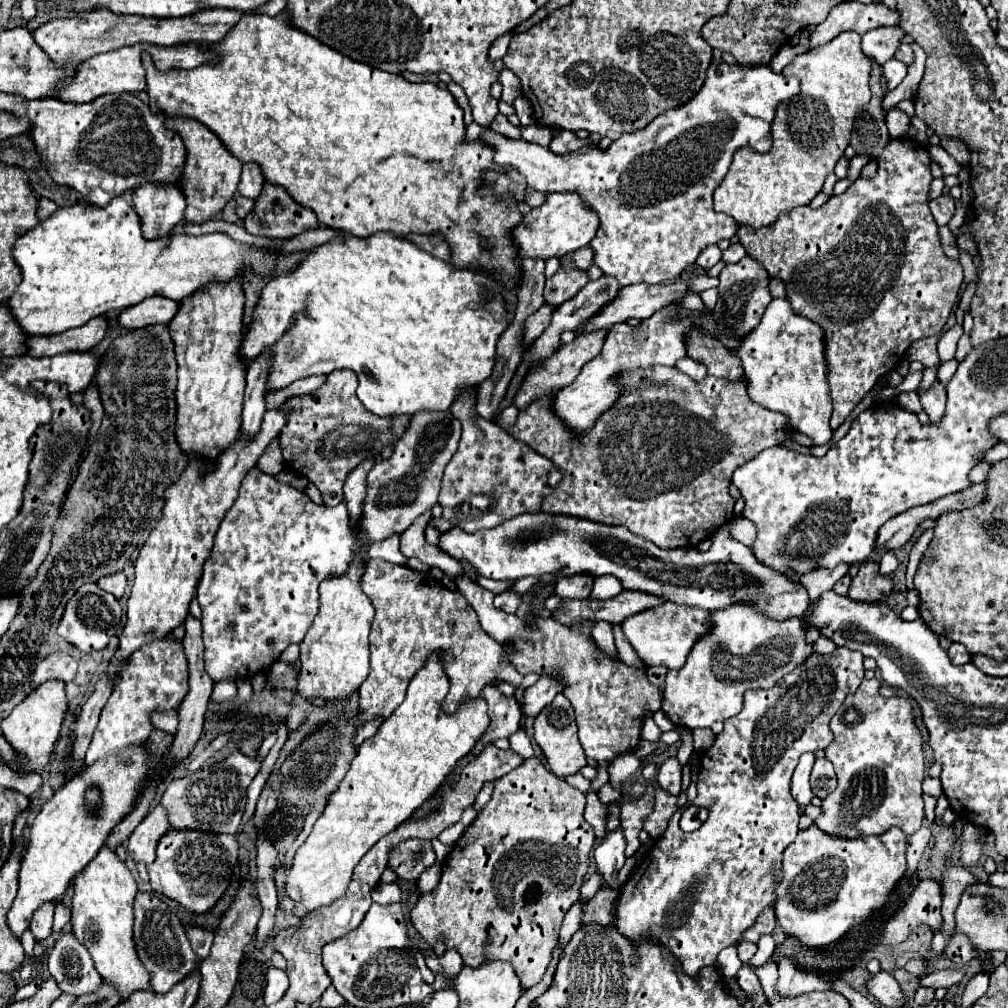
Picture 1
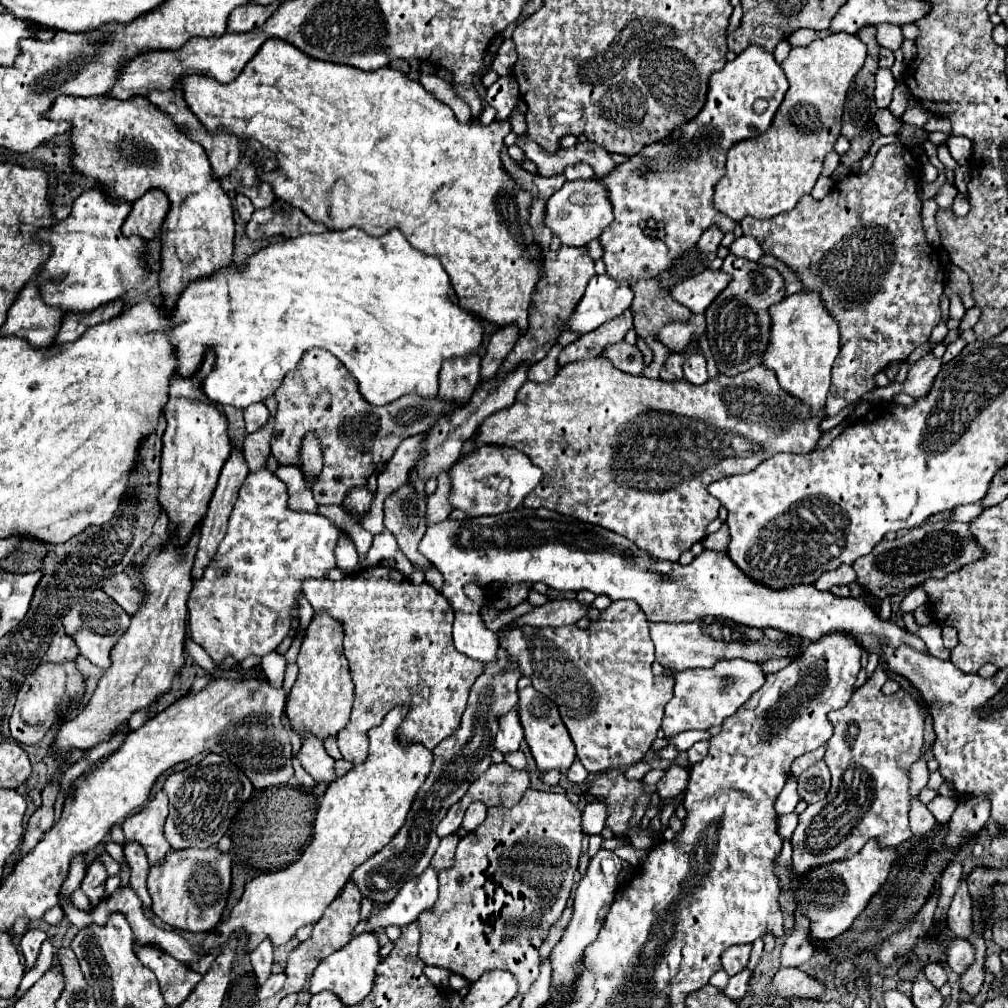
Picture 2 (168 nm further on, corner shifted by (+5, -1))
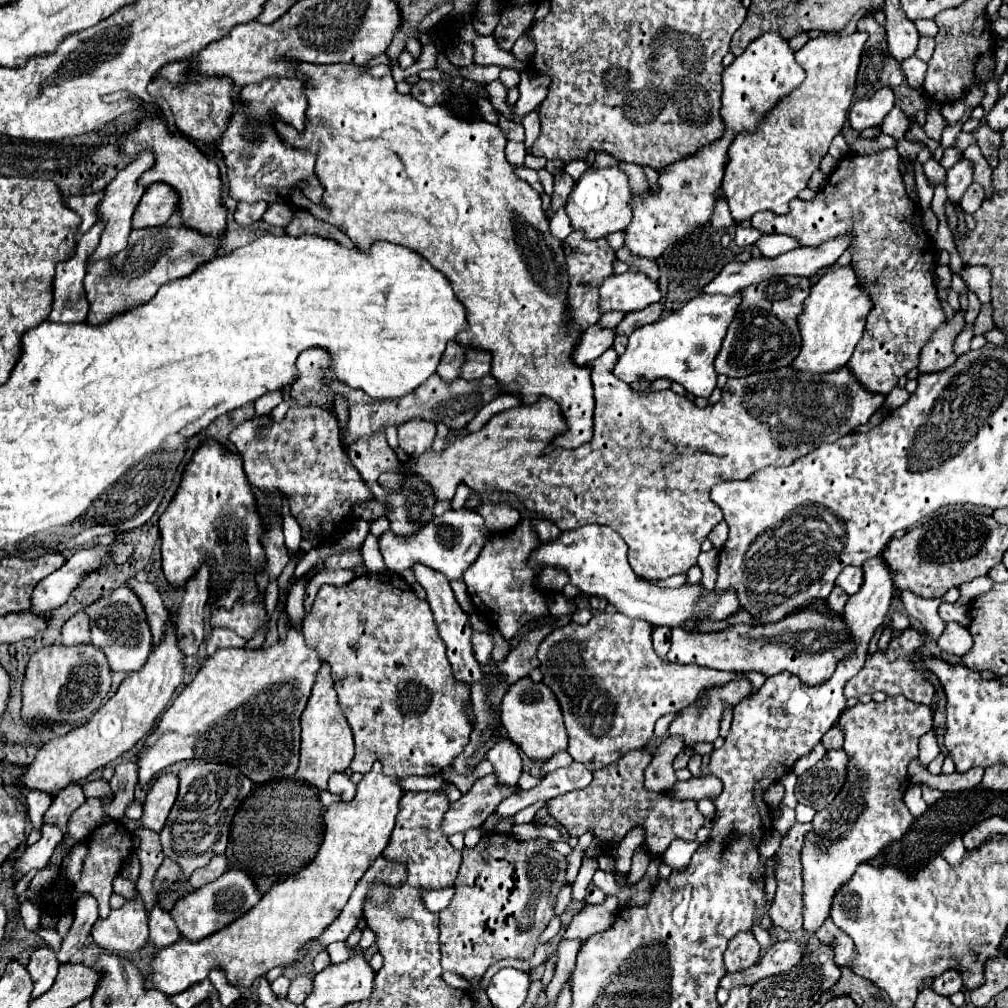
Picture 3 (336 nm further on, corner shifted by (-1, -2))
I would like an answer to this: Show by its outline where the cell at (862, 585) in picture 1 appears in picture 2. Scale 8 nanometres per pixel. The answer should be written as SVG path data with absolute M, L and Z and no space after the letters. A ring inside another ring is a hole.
M939 519L901 533L893 541L883 539L883 543L877 543L871 555L857 559L853 569L857 571L857 583L861 587L869 589L879 599L885 599L889 595L917 587L927 579L943 579L945 575L955 573L959 567L973 563L979 559L979 555L983 555L983 547L979 547L979 541L975 535L971 535L969 523Z

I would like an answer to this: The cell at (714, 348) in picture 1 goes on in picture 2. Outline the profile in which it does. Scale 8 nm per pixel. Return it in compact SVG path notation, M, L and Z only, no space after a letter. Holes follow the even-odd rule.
M655 277L655 279L639 279L639 283L633 283L631 287L633 287L633 293L635 293L635 299L633 299L633 305L631 305L633 317L635 317L635 331L643 337L643 341L645 341L645 343L653 349L653 353L655 353L653 363L643 369L643 375L649 377L649 379L655 379L655 377L659 375L659 371L661 371L663 361L669 357L669 351L655 339L655 333L657 333L665 323L669 323L669 321L673 321L673 319L687 319L687 317L691 315L691 311L689 311L687 307L675 303L675 301L667 295L667 291L661 287L661 283L659 283L657 277Z

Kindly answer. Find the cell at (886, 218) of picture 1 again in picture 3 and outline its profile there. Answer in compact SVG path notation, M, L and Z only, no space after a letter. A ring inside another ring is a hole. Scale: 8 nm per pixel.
M897 148L883 150L873 156L847 156L837 164L837 170L829 176L825 188L817 192L813 202L809 200L791 200L791 212L785 216L773 214L773 212L757 212L751 218L751 226L757 228L761 236L753 246L759 248L759 252L767 258L775 258L779 254L785 254L793 248L809 246L817 248L825 240L835 240L845 234L851 234L849 252L851 252L851 264L857 268L857 276L863 288L867 288L869 298L873 300L873 308L867 316L867 324L863 330L863 338L859 340L853 356L847 362L849 372L855 376L855 380L869 392L887 396L899 382L901 376L905 376L909 370L917 366L917 356L921 348L927 344L927 340L933 336L937 328L945 324L945 312L937 298L937 286L935 286L935 270L937 270L937 248L929 234L923 228L923 214L913 204L913 200L905 192L905 184L899 172L899 152ZM859 210L863 212L861 226L853 226L851 214Z

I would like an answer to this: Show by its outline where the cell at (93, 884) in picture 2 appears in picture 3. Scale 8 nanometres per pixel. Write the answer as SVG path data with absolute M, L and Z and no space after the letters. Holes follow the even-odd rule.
M85 892L77 906L75 906L75 920L73 920L73 926L67 934L67 938L63 940L63 946L61 950L57 952L57 958L59 962L69 962L71 956L75 956L79 952L79 948L85 944L89 932L91 932L91 926L95 924L95 920L99 918L99 912L97 912L97 900L93 898L93 894Z

